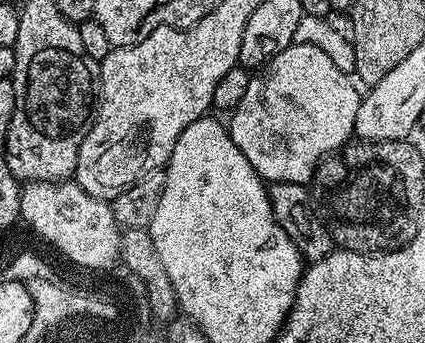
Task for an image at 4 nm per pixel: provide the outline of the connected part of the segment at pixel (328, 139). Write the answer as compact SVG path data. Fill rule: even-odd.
M293 42L292 45L285 48L282 52L278 52L278 56L274 56L269 60L259 72L253 73L249 77L246 84L246 96L242 96L242 100L236 105L235 110L231 111L230 118L232 118L232 122L229 121L227 123L228 132L234 140L234 144L238 144L238 148L242 148L242 156L246 156L246 160L250 160L250 164L260 173L261 178L269 183L293 182L299 186L311 183L312 176L315 174L320 161L328 157L329 154L337 153L353 137L360 99L362 97L361 91L356 91L355 85L357 86L357 83L347 73L343 72L341 68L338 68L338 65L334 64L326 52L311 44Z

